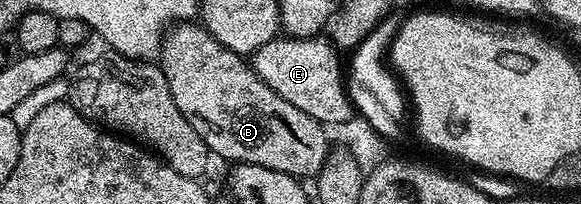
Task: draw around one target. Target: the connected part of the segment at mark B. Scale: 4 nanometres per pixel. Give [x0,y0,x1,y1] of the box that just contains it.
[159,22,331,179]

